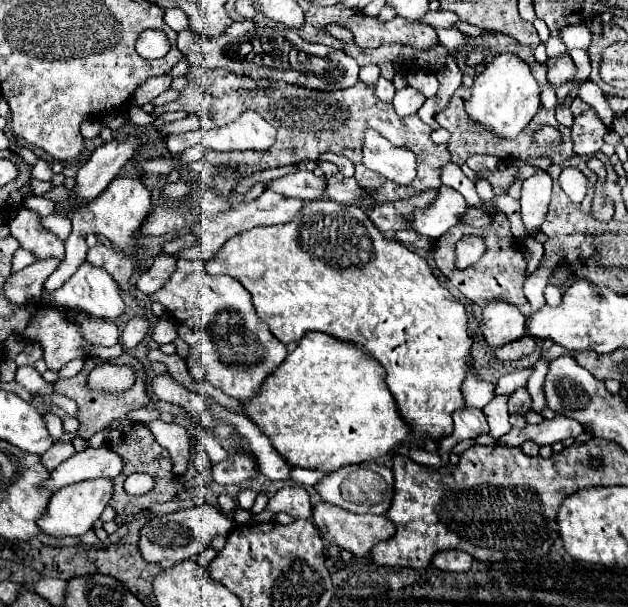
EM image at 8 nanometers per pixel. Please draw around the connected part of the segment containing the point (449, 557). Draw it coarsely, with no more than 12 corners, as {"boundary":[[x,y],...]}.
{"boundary":[[457,549],[441,551],[433,565],[441,571],[465,571],[473,557]]}

